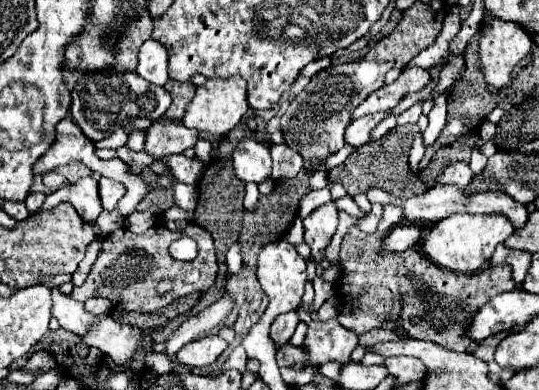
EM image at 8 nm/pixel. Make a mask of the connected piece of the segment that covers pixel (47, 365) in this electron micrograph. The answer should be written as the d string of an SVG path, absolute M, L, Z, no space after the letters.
M36 351L28 363L22 367L22 371L28 371L28 373L46 373L50 369L56 367L56 359L52 353L48 351Z

